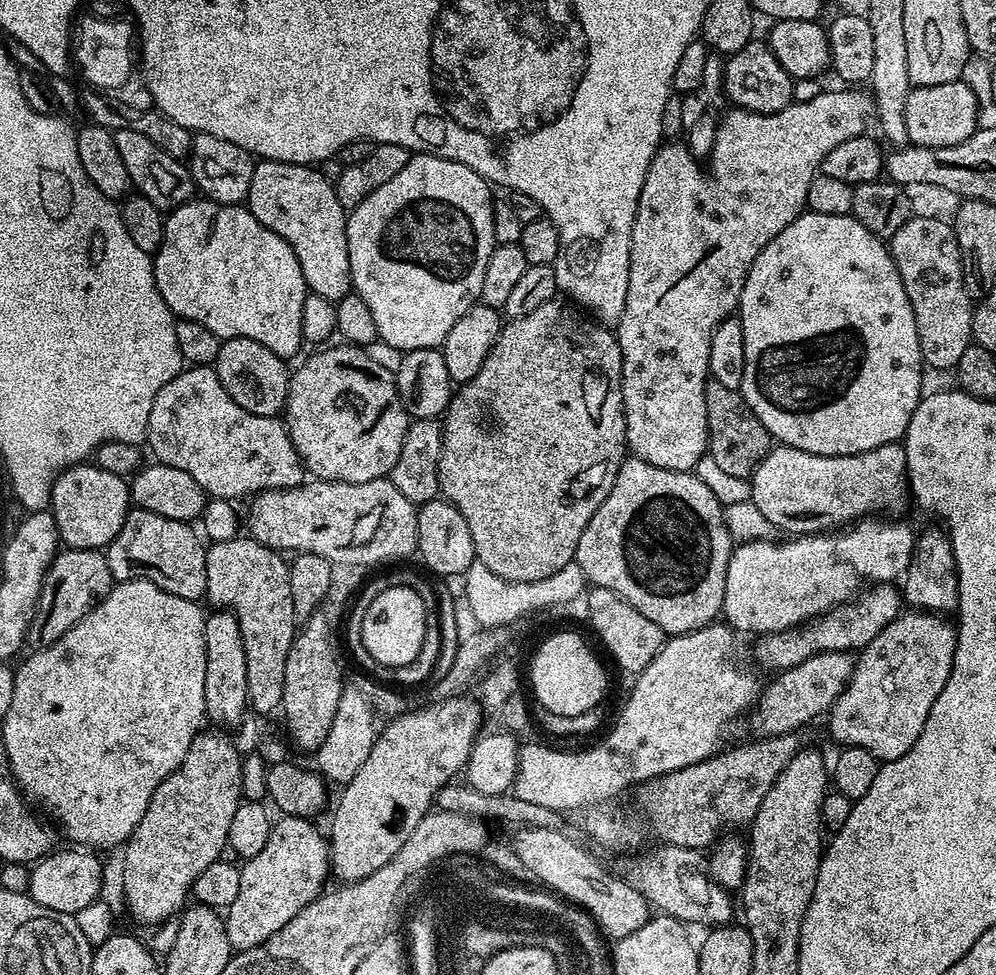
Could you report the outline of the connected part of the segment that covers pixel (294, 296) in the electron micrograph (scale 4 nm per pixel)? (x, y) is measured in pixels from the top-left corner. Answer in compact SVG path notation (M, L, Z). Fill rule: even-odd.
M193 198L164 217L164 241L154 253L154 278L166 306L182 320L202 322L224 340L235 336L254 339L274 354L290 358L302 348L302 302L309 291L294 250L274 230L266 230L244 204L219 204Z

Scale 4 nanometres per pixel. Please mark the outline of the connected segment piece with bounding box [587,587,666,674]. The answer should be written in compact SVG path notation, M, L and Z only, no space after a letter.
M593 587L587 593L588 596L588 620L596 631L598 639L604 643L604 648L616 659L616 664L624 672L638 674L658 654L658 650L664 645L666 634L646 614L638 614L630 602L626 602L618 594L614 594L605 588Z

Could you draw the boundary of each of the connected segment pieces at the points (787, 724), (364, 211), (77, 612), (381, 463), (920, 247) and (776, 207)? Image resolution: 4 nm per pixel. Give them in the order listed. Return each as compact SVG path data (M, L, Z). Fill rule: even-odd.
M819 652L810 658L806 658L806 662L798 662L798 666L783 669L772 680L772 685L765 687L761 691L760 699L755 705L754 711L751 713L752 728L757 737L765 736L781 736L787 732L799 732L811 720L816 720L825 715L831 709L833 702L843 694L844 687L850 682L852 677L852 669L854 667L854 656L852 652Z
M428 152L409 155L406 166L390 182L378 186L374 194L370 194L357 208L347 213L348 217L348 249L350 250L350 274L353 289L360 295L362 302L370 306L370 314L374 317L374 326L378 326L378 337L385 340L392 348L400 348L401 353L419 348L440 348L446 334L450 334L450 326L466 314L473 304L477 303L482 290L482 274L486 274L486 262L490 258L496 244L494 238L494 222L492 221L492 205L494 203L493 189L488 181L482 179L470 166L462 166L462 162L447 160L441 156L431 156Z
M64 548L57 551L44 575L36 613L28 627L27 647L39 650L58 642L58 638L62 638L70 626L74 626L102 598L106 598L113 587L108 557L103 551L95 548Z
M347 342L337 345L337 348L324 346L313 351L316 353L297 372L291 373L286 405L288 433L305 469L317 480L355 484L383 480L391 473L394 462L398 462L398 454L402 454L402 442L410 423L409 414L400 400L391 367L387 368L374 357L367 356L363 347Z
M913 216L892 236L890 251L914 310L920 355L925 365L929 369L955 369L958 358L962 358L968 345L973 343L974 311L974 301L964 289L964 267L955 227L938 218Z
M862 90L820 91L818 98L810 98L810 102L787 104L774 114L758 114L747 112L745 108L733 107L732 112L723 113L720 127L716 130L716 141L710 157L712 173L709 176L700 169L701 161L692 155L687 143L664 142L657 148L650 162L650 170L646 174L646 182L642 186L642 194L638 198L638 210L634 214L634 230L630 234L630 286L626 286L626 310L622 310L620 323L614 329L616 341L622 350L622 398L624 399L626 438L628 439L627 451L631 455L642 458L642 462L650 462L650 466L658 466L662 470L692 472L696 463L707 453L706 386L710 379L708 371L710 338L714 338L716 327L739 309L742 286L750 274L750 266L754 266L754 258L758 258L761 250L771 240L778 238L778 234L782 234L782 230L786 230L786 226L790 226L790 222L794 222L794 218L798 218L800 213L805 211L810 182L818 175L822 158L826 158L826 154L830 154L830 150L838 146L838 142L846 142L846 138L865 135L864 123L867 122L871 112L873 115L874 100L871 95L866 92L865 95L860 91ZM704 256L710 260L710 268L716 270L716 266L720 266L720 272L724 272L724 276L714 276L714 278L704 276L704 264L702 264Z

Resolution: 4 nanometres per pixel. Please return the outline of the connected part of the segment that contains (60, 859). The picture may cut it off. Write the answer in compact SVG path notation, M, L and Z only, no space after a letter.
M67 846L59 852L53 850L40 857L30 868L30 886L27 895L38 906L58 910L67 916L75 916L78 910L86 910L90 902L101 899L100 887L104 884L104 868L95 851L83 846Z

